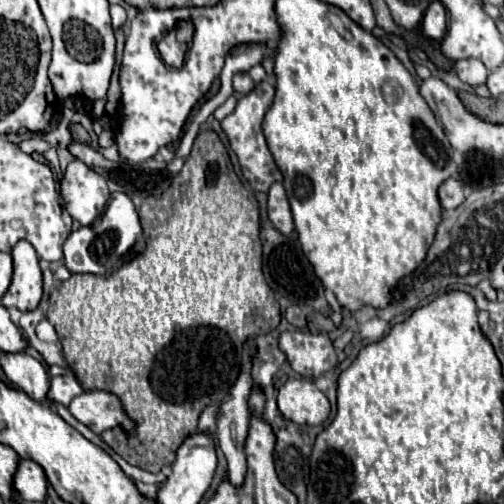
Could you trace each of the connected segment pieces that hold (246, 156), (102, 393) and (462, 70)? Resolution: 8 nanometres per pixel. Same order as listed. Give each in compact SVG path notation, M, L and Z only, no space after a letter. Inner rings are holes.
M264 80L264 82L256 84L250 94L242 96L238 100L238 104L236 104L236 110L222 120L222 128L228 134L230 146L232 146L232 150L236 152L236 156L240 160L242 174L246 176L246 180L250 182L250 186L256 192L268 192L268 188L274 182L280 182L282 180L282 172L278 170L278 166L276 166L276 162L272 158L272 152L270 152L270 148L266 144L266 138L262 134L262 118L264 118L266 110L272 106L274 96L276 96L274 84L270 84L268 80Z
M86 390L76 396L68 410L76 420L92 428L96 434L120 428L124 434L134 434L136 424L126 414L120 398L106 390Z
M458 60L458 62L454 62L454 70L456 70L458 78L470 86L480 86L488 78L486 66L482 66L482 62L478 62L478 60Z

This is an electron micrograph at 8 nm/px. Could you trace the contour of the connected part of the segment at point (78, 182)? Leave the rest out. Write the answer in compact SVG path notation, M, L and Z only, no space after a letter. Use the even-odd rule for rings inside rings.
M78 160L68 164L60 194L68 214L82 226L90 226L104 212L110 198L106 180L94 172L84 172L84 164Z

